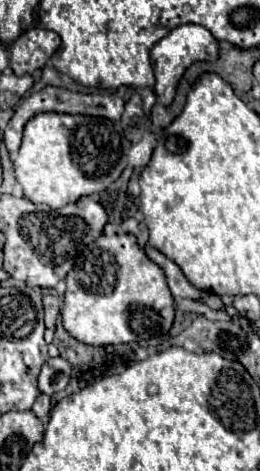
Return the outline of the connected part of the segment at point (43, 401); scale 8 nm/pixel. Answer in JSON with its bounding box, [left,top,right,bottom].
[32,395,50,423]

